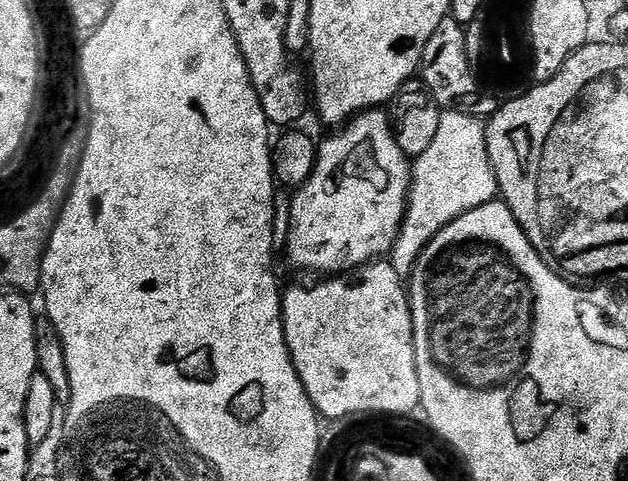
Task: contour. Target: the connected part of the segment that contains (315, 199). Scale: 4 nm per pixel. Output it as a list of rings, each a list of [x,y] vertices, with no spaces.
[[[382,108],[368,109],[365,113],[357,113],[348,120],[347,124],[338,130],[336,137],[327,137],[319,145],[317,163],[313,167],[313,175],[301,188],[294,190],[291,201],[291,222],[287,225],[287,257],[299,269],[308,269],[315,275],[342,275],[350,273],[361,265],[369,265],[380,259],[386,258],[395,246],[395,240],[399,234],[399,228],[403,222],[403,216],[407,210],[407,196],[411,190],[411,166],[412,162],[397,147],[397,139],[391,130],[391,118]]]

